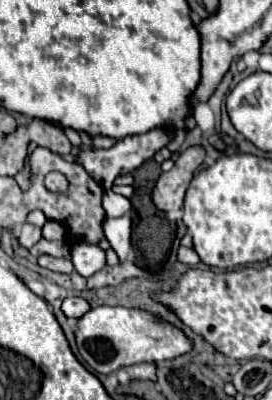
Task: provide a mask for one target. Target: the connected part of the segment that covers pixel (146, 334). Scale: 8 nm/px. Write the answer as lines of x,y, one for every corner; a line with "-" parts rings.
108,305
90,309
82,319
78,319
76,343
82,359
98,373
112,373
120,367
136,363
166,361
190,353
194,349
194,341
186,337
182,329
168,323
160,315
142,309
108,307

